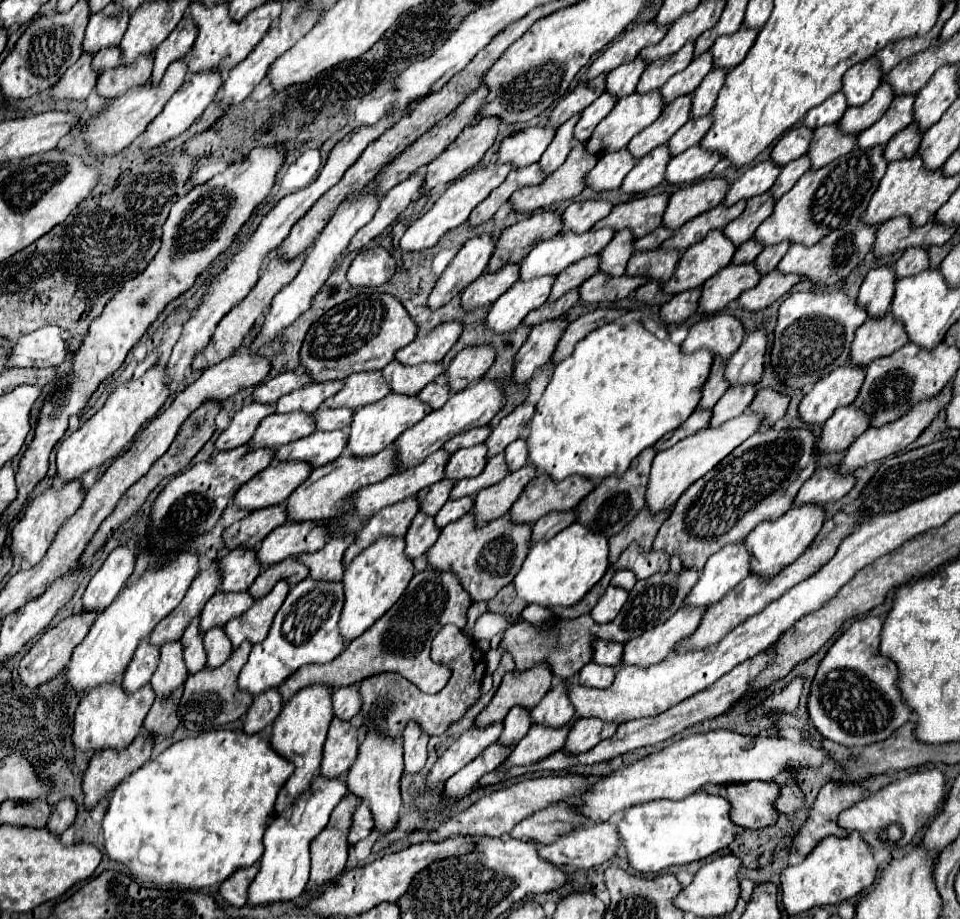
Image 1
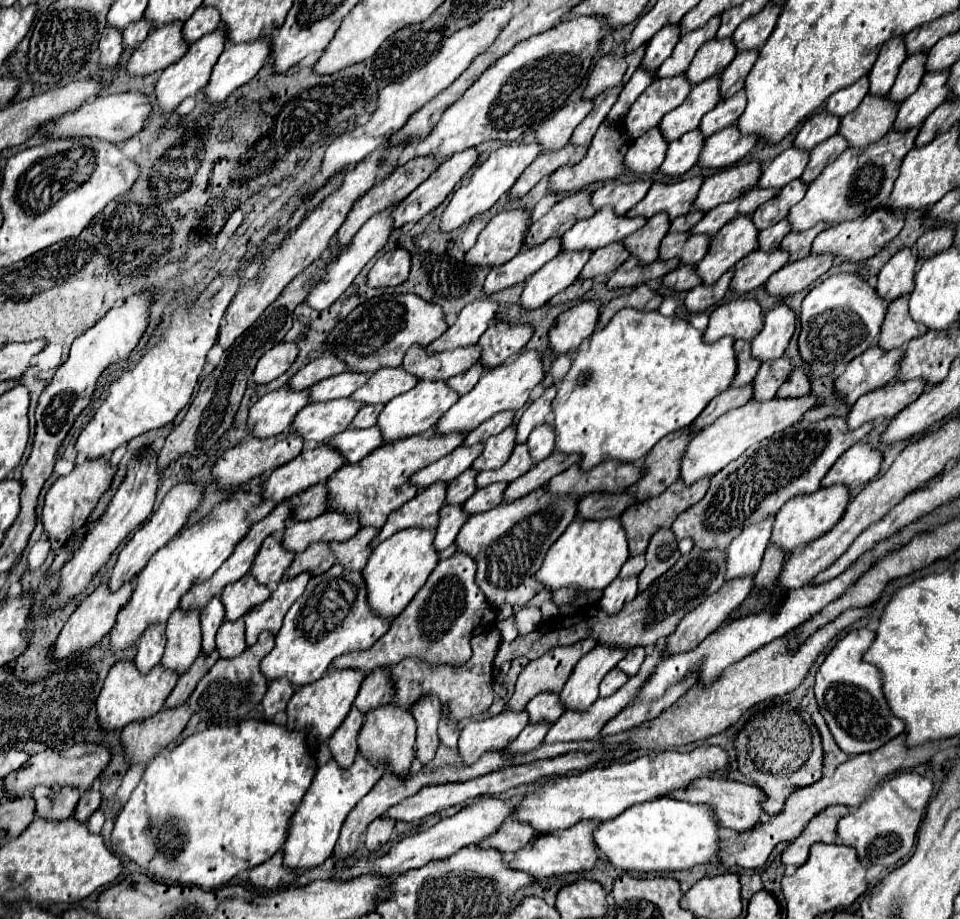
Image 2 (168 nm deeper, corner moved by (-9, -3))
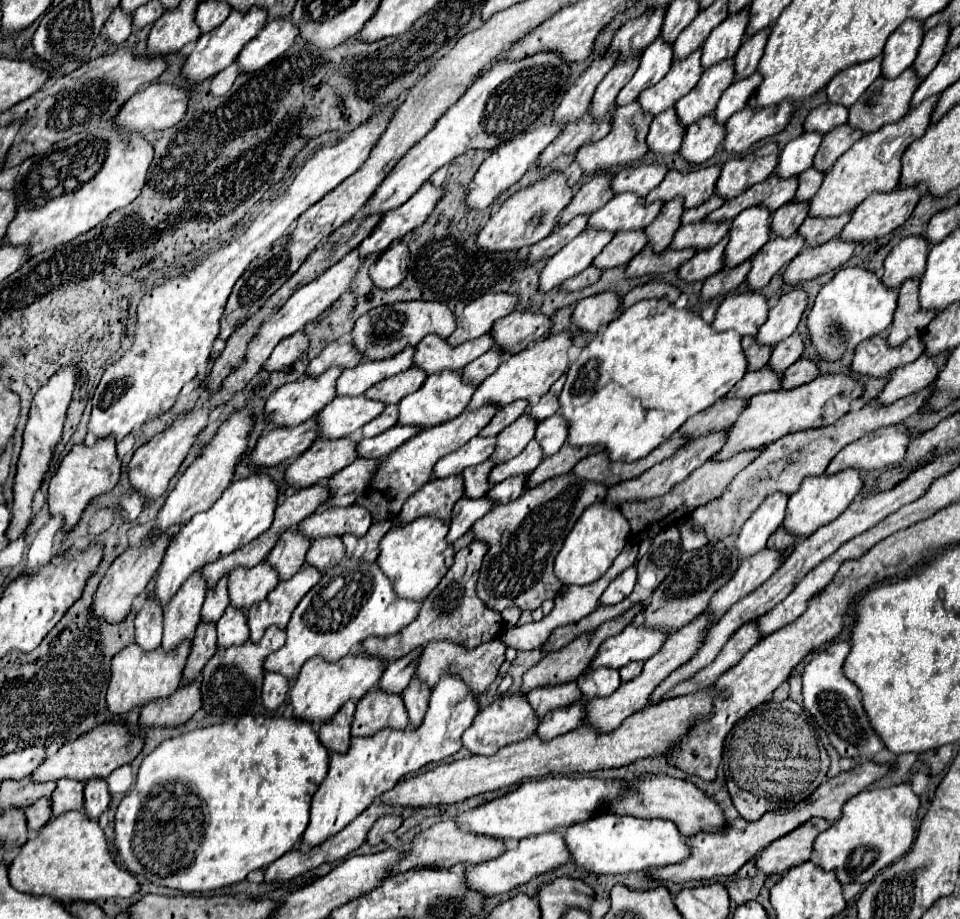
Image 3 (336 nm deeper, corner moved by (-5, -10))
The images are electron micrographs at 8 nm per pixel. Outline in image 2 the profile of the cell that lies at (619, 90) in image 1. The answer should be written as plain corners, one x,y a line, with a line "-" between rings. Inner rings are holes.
678,23
664,25
664,29
660,29
660,33
656,33
656,37
652,37
652,41
648,43
646,55
642,59
642,67
658,69
662,61
670,57
678,39
680,39
680,25

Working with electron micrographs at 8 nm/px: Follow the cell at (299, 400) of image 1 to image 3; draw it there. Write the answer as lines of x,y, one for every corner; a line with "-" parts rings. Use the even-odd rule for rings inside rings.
412,348
392,356
392,360
374,360
360,362
352,370
342,370
342,376
336,380
336,396
360,396
376,382
390,378
398,372
404,372
412,366

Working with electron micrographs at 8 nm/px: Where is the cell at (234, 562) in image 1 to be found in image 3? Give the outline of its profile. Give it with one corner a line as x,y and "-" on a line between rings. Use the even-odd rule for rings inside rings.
290,530
280,536
276,546
266,556
266,562
278,572
280,580
288,580
302,568
308,548
310,540
304,538
298,530

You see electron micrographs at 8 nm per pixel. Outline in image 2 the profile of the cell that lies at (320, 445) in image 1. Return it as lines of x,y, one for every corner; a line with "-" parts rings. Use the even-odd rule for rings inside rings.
348,427
344,433
336,435
328,443
336,447
346,457
348,463
358,463
360,459
370,455
374,449
384,445
384,437
378,427
368,427
368,429

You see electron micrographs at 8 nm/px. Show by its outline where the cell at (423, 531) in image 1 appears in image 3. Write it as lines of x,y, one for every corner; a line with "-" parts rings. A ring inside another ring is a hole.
462,498
460,502
456,502
452,508
452,522
450,522
450,530
446,534
446,542
448,544
456,542
462,534
466,534
470,530
470,526
476,520
480,520
484,514
488,514
490,508
492,508
492,502
486,498
478,498
478,500

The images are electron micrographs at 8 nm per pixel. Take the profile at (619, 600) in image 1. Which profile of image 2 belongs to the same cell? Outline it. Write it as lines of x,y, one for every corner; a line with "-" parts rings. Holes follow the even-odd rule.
624,577
612,581
608,589
604,589
604,595
600,599
600,607
606,613
616,613
624,603
630,603
638,593
638,577

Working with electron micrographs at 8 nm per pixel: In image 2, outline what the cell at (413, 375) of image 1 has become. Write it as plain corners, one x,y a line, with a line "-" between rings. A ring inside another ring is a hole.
412,345
406,351
402,367
418,379
448,381
456,373
464,373
480,359
480,345
458,347
442,353
428,353
424,345

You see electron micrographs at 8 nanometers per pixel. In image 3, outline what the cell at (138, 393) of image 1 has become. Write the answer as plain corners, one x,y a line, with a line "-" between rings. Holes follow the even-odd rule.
392,102
374,108
368,122
354,128
340,142
322,146
302,166
290,188
268,204
240,238
210,254
194,270
156,286
142,298
138,306
138,330
134,336
134,346
118,362
106,366
106,372
92,398
88,434
92,434
96,440
114,438
120,442
124,436
132,434
136,426
142,426
150,418
158,418
162,414
162,402
178,396
182,386
196,376
198,364
206,364
210,360
212,344
220,334
220,318
236,280
244,274
252,260
288,234
288,226
292,226
302,212
360,170
360,166
368,160
370,150
376,146
376,140
384,134
394,110
396,104

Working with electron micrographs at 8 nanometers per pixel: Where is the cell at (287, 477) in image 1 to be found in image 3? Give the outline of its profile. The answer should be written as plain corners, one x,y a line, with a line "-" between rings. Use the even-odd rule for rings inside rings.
352,438
316,440
300,458
296,458
284,474
284,484
294,488
308,488
356,460
356,442

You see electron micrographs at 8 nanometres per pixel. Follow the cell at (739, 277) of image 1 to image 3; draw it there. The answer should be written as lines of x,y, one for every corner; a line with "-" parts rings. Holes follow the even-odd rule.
794,234
790,238
772,238
768,240
754,256
752,256
752,268
746,276
746,282
750,290
764,288
770,278
780,272
804,246
802,236

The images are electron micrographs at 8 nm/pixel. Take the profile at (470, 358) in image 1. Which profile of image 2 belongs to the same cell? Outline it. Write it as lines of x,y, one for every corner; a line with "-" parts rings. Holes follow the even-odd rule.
492,321
478,341
482,345
480,361
488,367
508,361
510,355
514,357
524,349
532,333
532,325
508,325
504,321

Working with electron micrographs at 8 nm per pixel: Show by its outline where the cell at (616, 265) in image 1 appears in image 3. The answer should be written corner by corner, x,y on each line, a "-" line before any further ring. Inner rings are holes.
674,198
670,200
670,204
664,204
660,214
656,216
656,220
644,230
648,236
648,248
652,248
652,252
662,252
666,250
666,246
670,244
674,232
680,226
680,216
682,216
684,208
682,208
682,198

